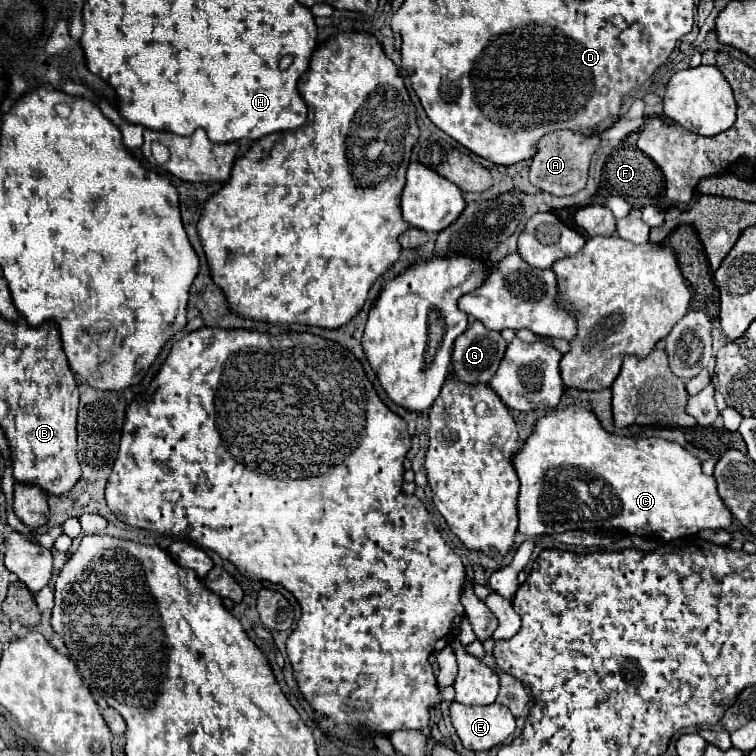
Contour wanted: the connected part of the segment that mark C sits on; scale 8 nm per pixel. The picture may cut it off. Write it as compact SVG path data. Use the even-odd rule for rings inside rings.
M566 407L538 419L526 445L514 457L514 469L520 477L518 533L526 537L596 527L672 541L698 535L704 529L728 529L734 523L730 509L718 495L716 479L702 471L702 461L696 455L676 441L610 435L602 429L596 415L584 407Z

